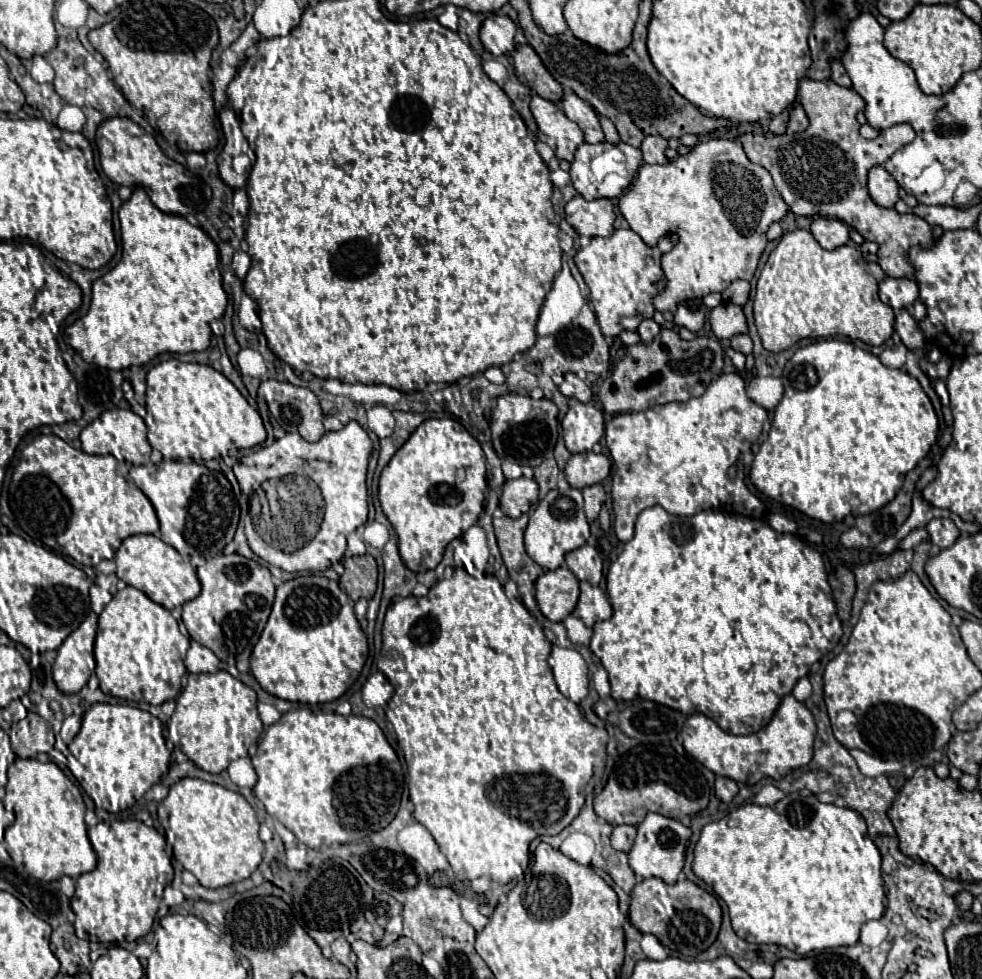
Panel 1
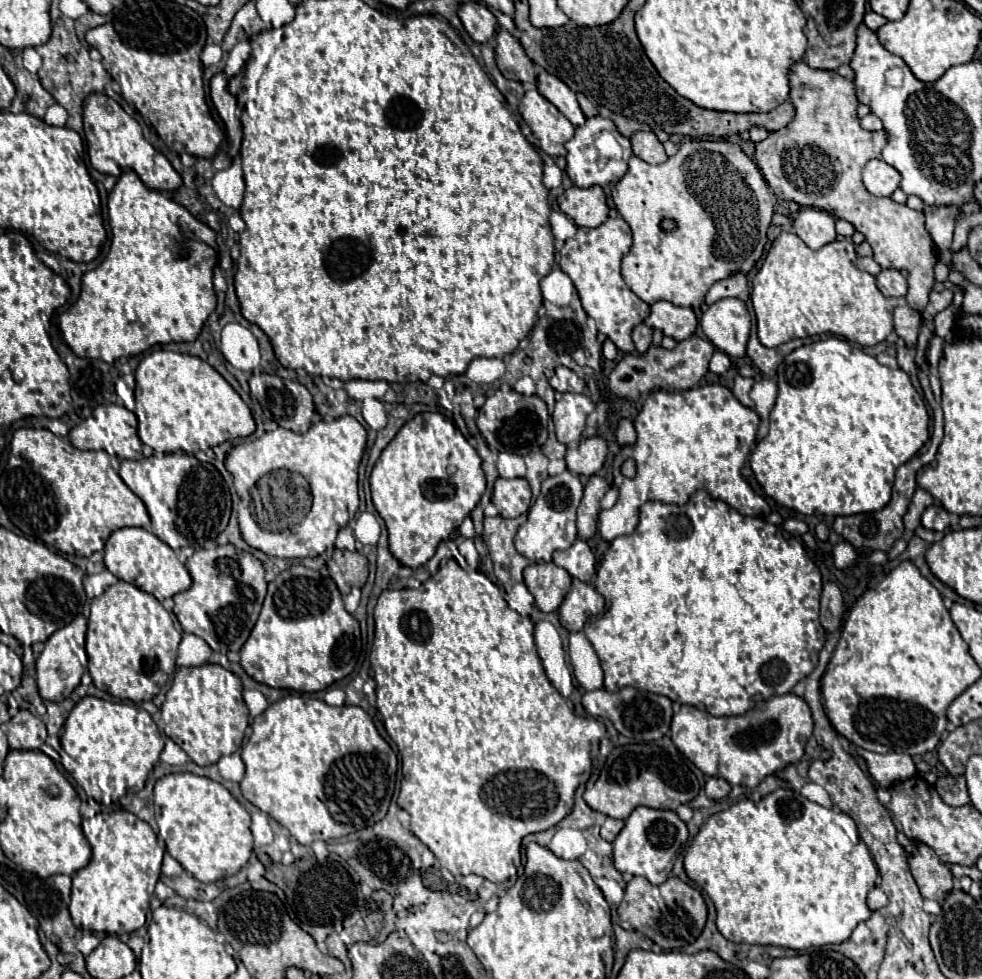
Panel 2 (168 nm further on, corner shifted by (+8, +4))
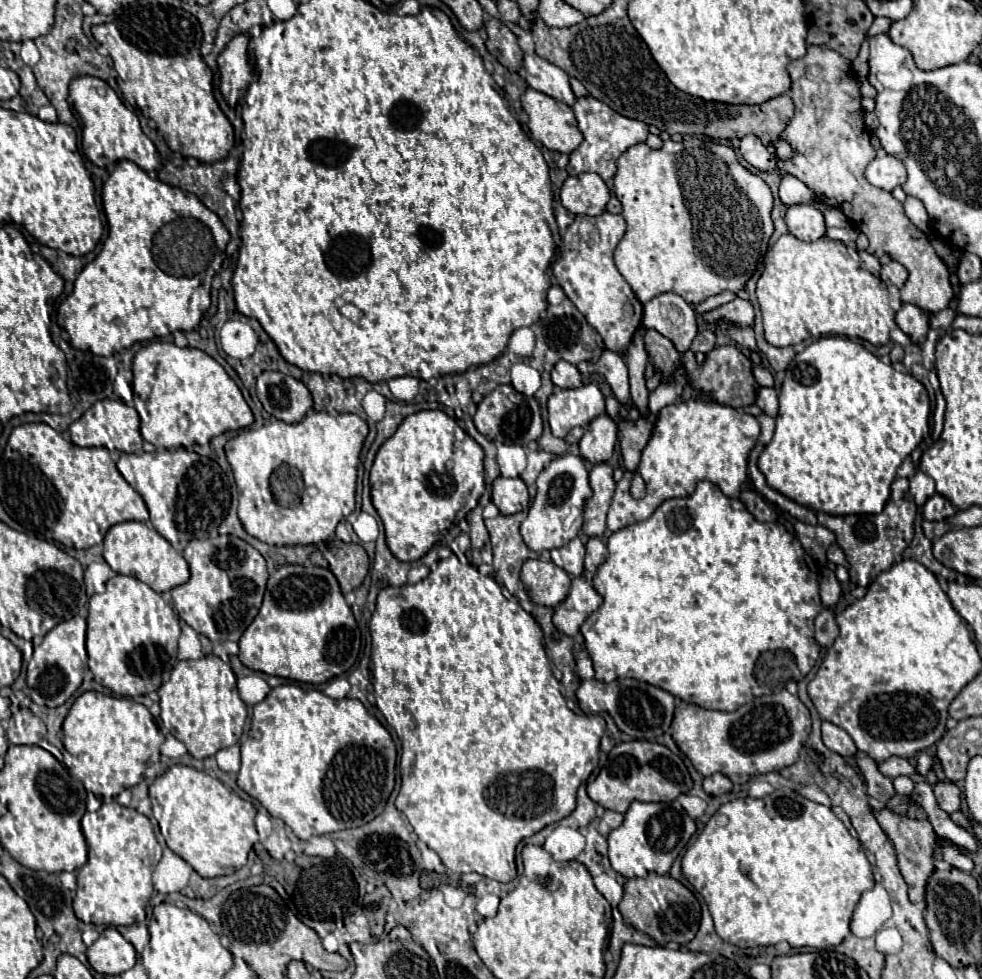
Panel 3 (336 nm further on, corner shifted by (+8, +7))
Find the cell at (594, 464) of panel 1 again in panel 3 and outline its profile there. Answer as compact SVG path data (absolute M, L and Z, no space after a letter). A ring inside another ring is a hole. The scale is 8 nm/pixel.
M601 414L591 420L579 442L581 456L593 464L607 462L615 450L615 440L617 440L617 422L609 414Z

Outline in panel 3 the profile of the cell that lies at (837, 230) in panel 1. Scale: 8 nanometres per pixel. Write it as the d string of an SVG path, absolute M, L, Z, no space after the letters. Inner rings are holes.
M795 204L787 208L785 224L789 234L803 242L815 242L825 236L825 220L823 212L813 204Z

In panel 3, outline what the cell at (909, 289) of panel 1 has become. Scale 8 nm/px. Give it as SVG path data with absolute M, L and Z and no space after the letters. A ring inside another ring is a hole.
M891 260L887 262L883 268L881 268L881 280L887 284L887 286L897 286L901 288L907 280L907 270L897 262L897 260Z

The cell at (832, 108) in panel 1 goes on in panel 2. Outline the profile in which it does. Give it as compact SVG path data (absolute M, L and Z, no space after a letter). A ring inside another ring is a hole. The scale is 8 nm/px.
M799 61L789 69L789 85L789 97L797 109L795 119L787 127L755 143L755 163L767 185L787 203L795 201L799 207L823 209L837 219L849 221L865 235L873 249L873 259L883 269L907 271L909 293L905 299L913 309L923 311L935 283L935 249L925 229L925 217L921 211L899 205L889 197L871 195L861 183L861 169L867 161L881 157L889 139L887 131L861 129L855 113L859 105L855 85L837 75L837 71L811 69L805 61Z

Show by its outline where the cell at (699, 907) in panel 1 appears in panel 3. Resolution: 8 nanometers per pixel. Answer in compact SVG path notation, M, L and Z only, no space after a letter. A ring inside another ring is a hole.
M659 874L625 880L625 894L623 894L623 902L619 904L619 912L625 924L631 924L639 932L645 932L659 944L675 942L679 946L695 938L699 928L699 918L701 918L701 906L693 896L693 892L685 888L681 882L677 882L675 878L659 876Z

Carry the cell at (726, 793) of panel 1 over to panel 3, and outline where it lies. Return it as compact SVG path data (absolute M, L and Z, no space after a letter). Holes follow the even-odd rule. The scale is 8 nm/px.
M713 774L709 778L703 780L703 790L709 794L709 796L719 796L719 794L725 794L733 788L731 780L723 774Z

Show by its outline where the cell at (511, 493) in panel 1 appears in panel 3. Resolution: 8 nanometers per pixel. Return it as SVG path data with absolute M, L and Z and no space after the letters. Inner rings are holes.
M499 476L493 482L491 498L501 514L517 514L529 508L529 492L521 478L505 478Z

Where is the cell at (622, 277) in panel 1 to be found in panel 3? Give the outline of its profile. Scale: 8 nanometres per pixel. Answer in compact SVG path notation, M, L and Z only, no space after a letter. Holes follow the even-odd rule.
M603 212L599 216L577 216L575 222L567 228L565 236L561 238L559 254L553 264L555 282L565 290L567 298L575 304L575 308L585 316L591 328L595 328L607 350L623 352L627 350L633 334L641 326L643 308L637 302L633 290L619 274L613 262L613 250L625 234L625 220L619 214ZM587 220L591 230L581 234L581 222Z

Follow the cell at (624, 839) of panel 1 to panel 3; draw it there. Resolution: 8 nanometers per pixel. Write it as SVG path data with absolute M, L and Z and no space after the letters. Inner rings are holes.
M605 810L603 818L601 818L601 824L599 824L599 832L603 836L607 836L615 826L619 826L623 822L623 814L619 812L613 812L613 810Z

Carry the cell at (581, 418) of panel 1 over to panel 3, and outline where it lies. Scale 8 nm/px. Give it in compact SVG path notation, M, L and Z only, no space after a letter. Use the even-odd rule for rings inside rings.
M595 384L573 390L557 388L547 400L547 412L553 436L565 438L571 428L587 426L591 418L605 412L605 396Z

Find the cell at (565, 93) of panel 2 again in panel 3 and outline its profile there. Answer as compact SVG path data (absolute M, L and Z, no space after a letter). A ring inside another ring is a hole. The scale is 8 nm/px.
M525 54L523 72L525 72L523 78L531 88L535 88L559 102L567 102L569 106L571 106L571 102L575 102L575 94L569 86L569 76L563 70L559 70L559 66L551 64L549 60L545 60L537 54Z

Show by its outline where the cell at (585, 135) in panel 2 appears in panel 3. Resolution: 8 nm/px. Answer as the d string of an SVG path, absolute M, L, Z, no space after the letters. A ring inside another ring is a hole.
M593 96L577 98L575 104L573 104L573 112L575 112L575 118L579 122L579 130L583 132L585 140L579 144L579 148L575 152L571 152L571 160L569 160L569 166L567 166L567 172L571 176L579 176L581 172L595 172L603 180L613 178L615 172L617 172L617 158L629 146L645 142L645 138L649 134L645 122L625 118L625 116L617 114L615 110L611 110L605 102L593 98Z

